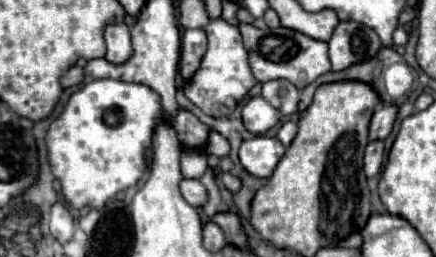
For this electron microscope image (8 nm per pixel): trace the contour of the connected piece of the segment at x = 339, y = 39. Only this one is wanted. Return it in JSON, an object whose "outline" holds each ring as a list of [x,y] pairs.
{"outline":[[[353,20],[339,22],[329,38],[329,58],[333,70],[343,70],[355,62],[363,62],[375,56],[379,48],[381,40],[375,30]]]}

